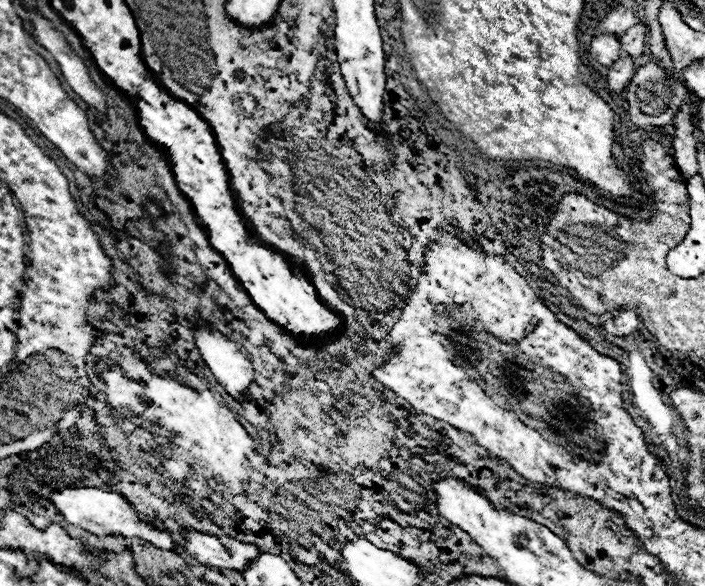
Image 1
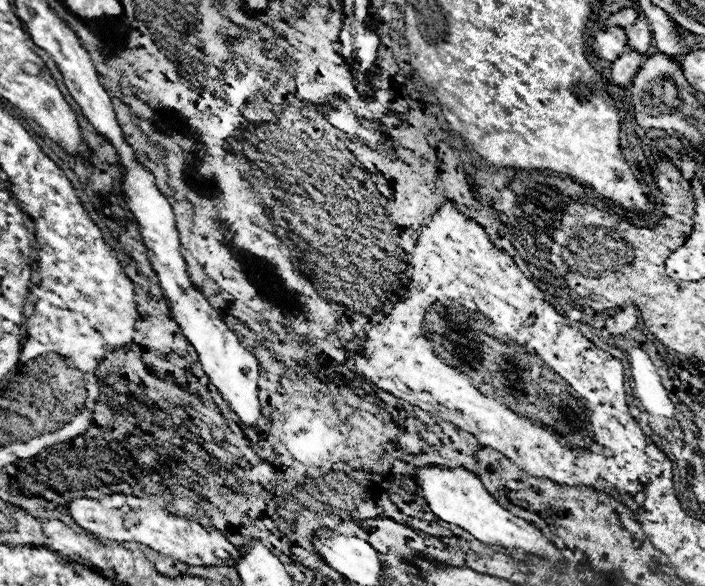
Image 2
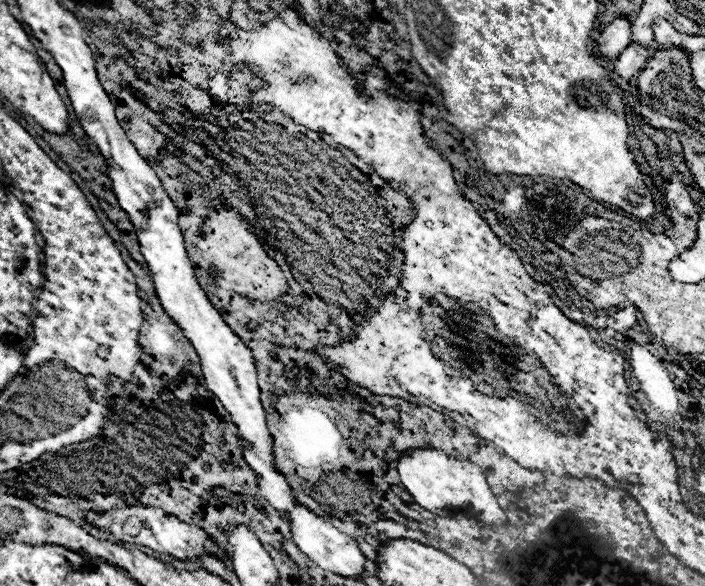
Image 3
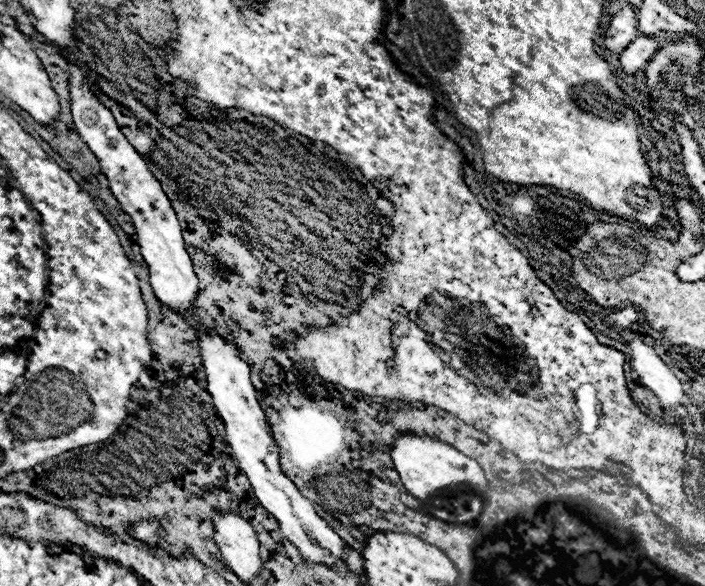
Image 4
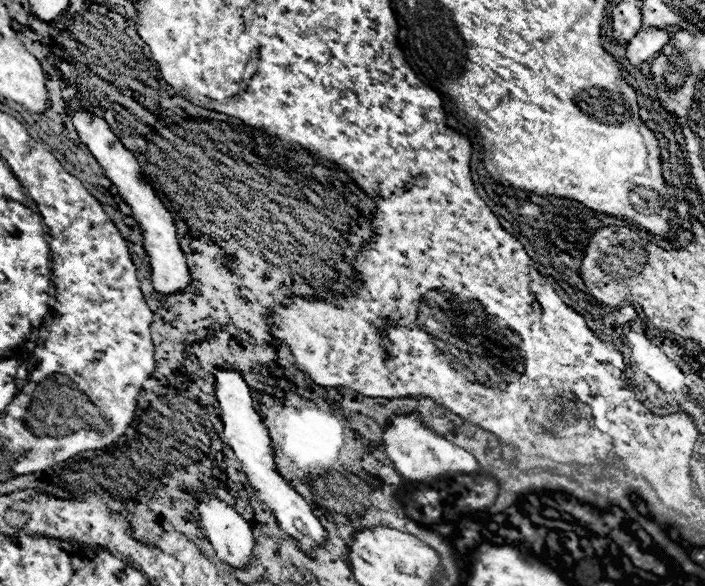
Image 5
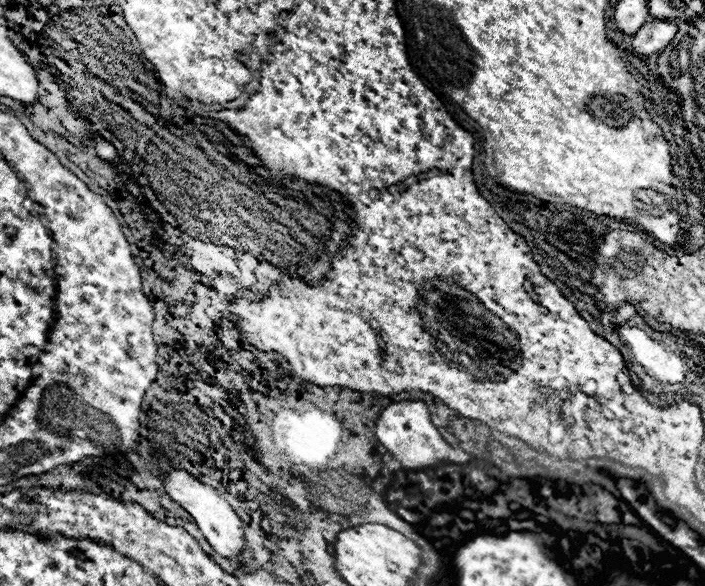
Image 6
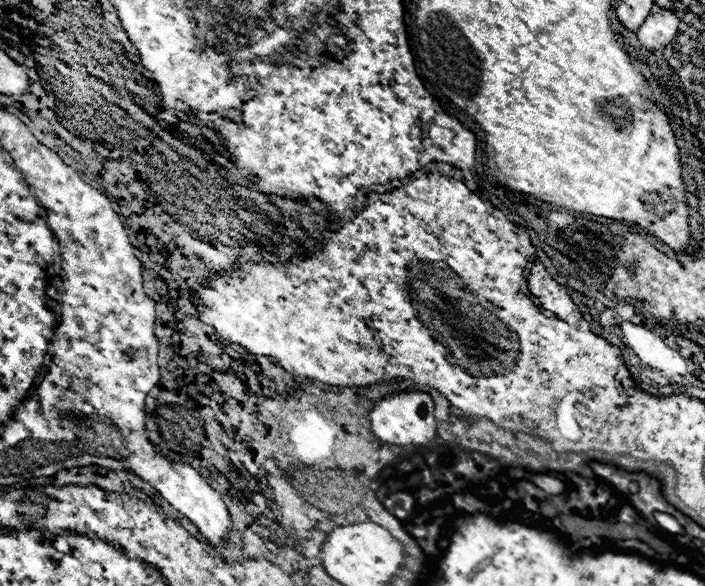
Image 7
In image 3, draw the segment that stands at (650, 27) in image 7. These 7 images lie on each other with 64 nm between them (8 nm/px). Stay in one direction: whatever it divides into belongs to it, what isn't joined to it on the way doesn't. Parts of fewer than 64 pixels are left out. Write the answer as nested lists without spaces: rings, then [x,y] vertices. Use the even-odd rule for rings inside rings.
[[[630,44],[614,62],[614,74],[618,74],[624,80],[632,80],[646,64],[646,60],[652,56],[650,48]]]

